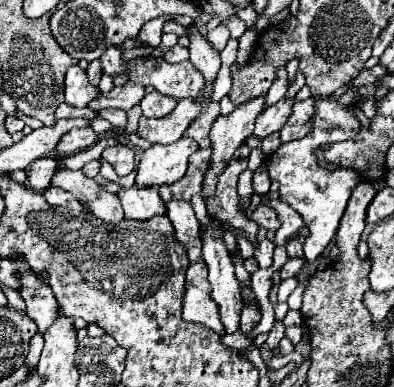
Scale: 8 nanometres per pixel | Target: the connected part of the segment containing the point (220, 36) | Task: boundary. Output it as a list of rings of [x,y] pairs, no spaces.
[[[219,24],[217,28],[213,28],[213,30],[209,30],[209,34],[207,34],[207,40],[221,52],[223,48],[225,48],[225,44],[227,44],[227,40],[229,40],[229,28],[227,26],[223,26],[223,24]]]

